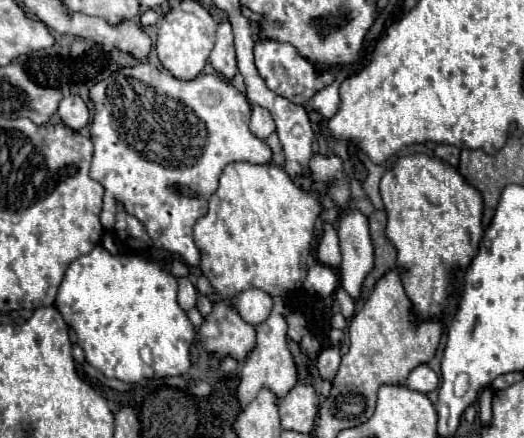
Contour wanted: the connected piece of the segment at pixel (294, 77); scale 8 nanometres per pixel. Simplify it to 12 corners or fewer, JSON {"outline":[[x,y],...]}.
{"outline":[[257,39],[255,67],[273,93],[307,105],[341,65],[319,67],[293,45]]}

